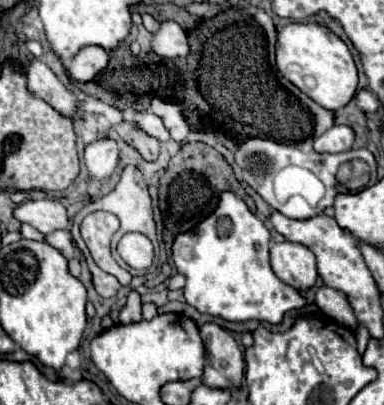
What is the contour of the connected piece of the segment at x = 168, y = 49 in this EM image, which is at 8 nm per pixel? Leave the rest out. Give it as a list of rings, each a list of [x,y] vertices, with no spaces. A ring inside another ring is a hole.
[[[174,21],[162,23],[158,33],[152,39],[152,49],[162,57],[178,57],[188,55],[188,41],[186,33]]]

